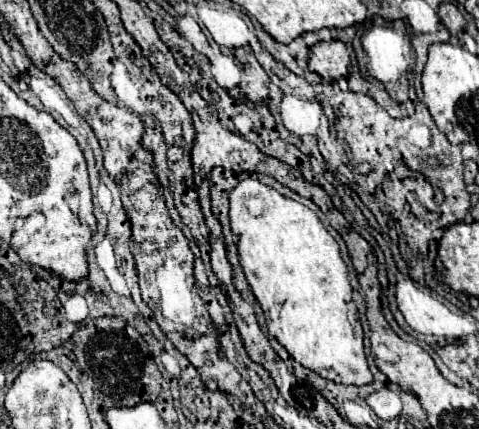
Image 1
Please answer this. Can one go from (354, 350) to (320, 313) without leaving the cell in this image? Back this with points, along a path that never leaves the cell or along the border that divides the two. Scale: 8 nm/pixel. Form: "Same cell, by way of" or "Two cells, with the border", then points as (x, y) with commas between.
Same cell, by way of (328, 340)

